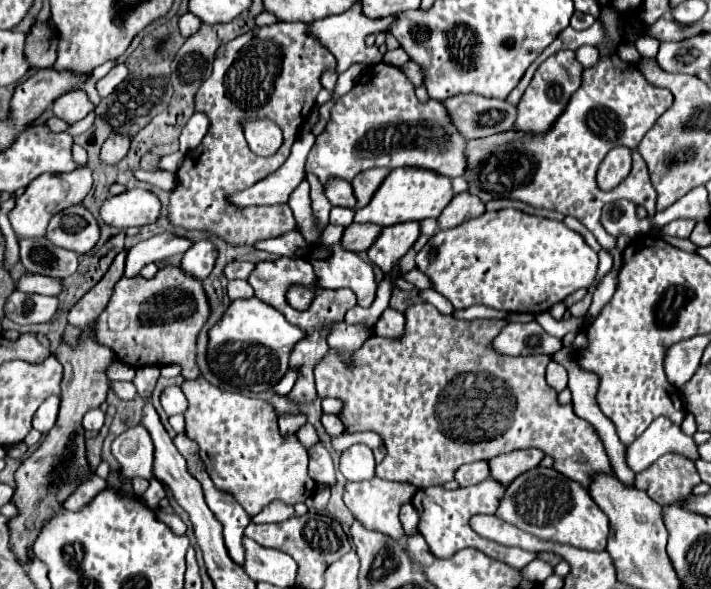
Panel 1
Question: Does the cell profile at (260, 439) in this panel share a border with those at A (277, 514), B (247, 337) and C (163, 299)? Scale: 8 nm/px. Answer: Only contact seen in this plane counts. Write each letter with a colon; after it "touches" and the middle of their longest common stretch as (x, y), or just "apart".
A: touches (270, 503)
B: touches (247, 392)
C: touches (191, 378)

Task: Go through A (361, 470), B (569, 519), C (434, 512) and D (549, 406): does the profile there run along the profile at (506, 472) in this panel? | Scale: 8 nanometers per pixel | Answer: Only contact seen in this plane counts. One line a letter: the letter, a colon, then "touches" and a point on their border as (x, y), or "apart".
A: apart
B: touches (522, 473)
C: touches (497, 481)
D: touches (518, 449)

